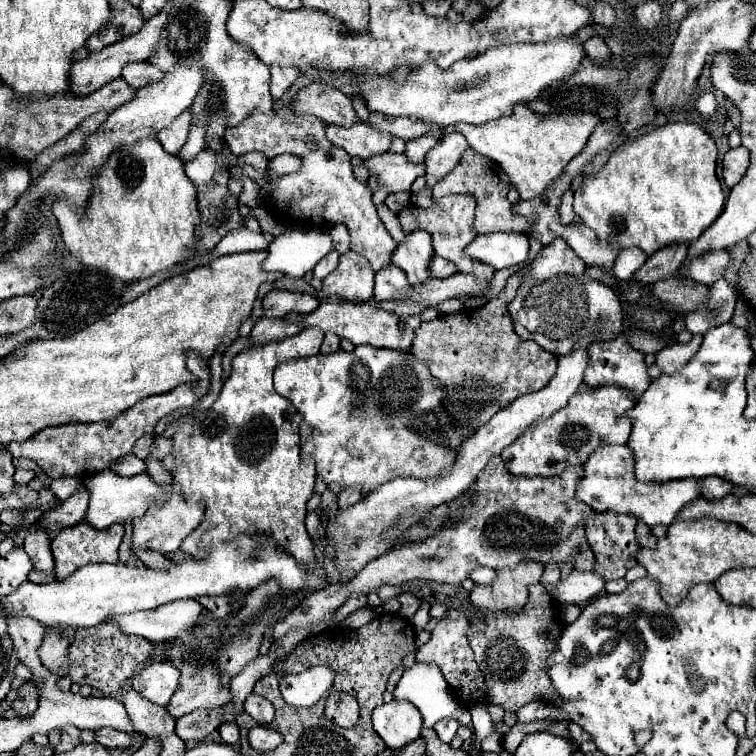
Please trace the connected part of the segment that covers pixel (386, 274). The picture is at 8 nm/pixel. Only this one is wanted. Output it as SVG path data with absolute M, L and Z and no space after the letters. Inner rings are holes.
M390 263L386 269L380 269L380 273L376 273L374 299L376 301L394 299L394 297L406 293L408 287L410 287L410 283L408 283L406 275L402 273L402 269Z

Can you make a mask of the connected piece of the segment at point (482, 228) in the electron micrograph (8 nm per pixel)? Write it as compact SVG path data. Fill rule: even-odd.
M470 147L460 157L460 163L432 187L434 197L444 197L450 193L474 195L474 199L476 199L474 231L476 233L488 235L488 233L496 233L496 231L514 231L514 233L526 233L528 231L528 221L512 211L512 205L506 197L508 195L508 175L492 159L476 153Z

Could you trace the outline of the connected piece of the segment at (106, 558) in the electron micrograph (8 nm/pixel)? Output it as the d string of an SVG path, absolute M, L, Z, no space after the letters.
M86 521L74 527L62 529L54 541L52 541L52 555L56 561L56 579L62 581L68 575L72 575L76 569L88 563L116 563L118 561L118 547L124 537L124 527L122 525L110 525L108 529L92 529Z

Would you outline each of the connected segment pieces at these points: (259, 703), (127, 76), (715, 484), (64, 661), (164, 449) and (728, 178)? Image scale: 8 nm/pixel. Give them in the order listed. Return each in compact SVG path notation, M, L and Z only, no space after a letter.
M256 693L248 695L248 699L244 701L244 711L248 715L252 715L262 725L272 723L272 719L274 719L274 707L268 703L268 699L264 699L264 697L256 695Z
M128 63L124 69L122 69L122 79L134 87L134 89L140 89L144 85L150 85L154 81L160 81L160 77L164 77L164 73L154 67L152 63Z
M706 477L706 479L698 479L698 481L700 481L702 497L708 497L708 499L722 499L732 489L732 485L720 477Z
M48 629L46 641L40 645L40 659L42 659L44 667L48 667L50 671L56 671L56 673L66 671L70 665L66 649L68 649L68 639L60 631Z
M156 435L156 437L154 437L154 445L152 445L152 453L162 459L162 457L168 455L170 451L172 451L172 439L166 439L166 437L162 437L162 435Z
M742 145L736 147L736 149L730 149L724 155L722 165L724 165L724 169L722 169L724 183L728 187L734 187L744 177L746 169L748 169L748 149L744 149Z

